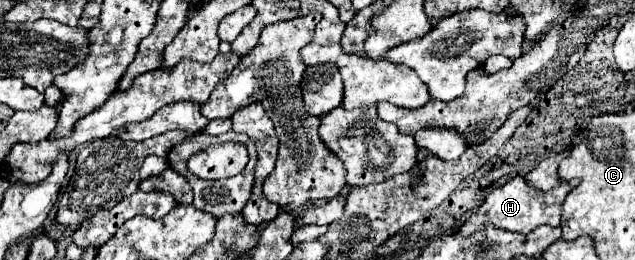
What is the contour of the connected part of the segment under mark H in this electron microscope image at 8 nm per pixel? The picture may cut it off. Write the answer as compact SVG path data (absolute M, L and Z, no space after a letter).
M512 178L508 180L504 186L496 188L492 194L486 196L486 200L482 202L482 206L478 208L476 214L472 214L462 226L460 226L460 234L462 236L470 236L474 230L478 230L482 224L492 222L498 228L510 230L510 232L530 232L540 224L548 224L548 226L558 226L560 224L560 210L562 210L562 202L566 198L566 194L570 192L570 184L562 182L560 186L544 192L538 190L534 186L530 186L526 182L526 178Z

